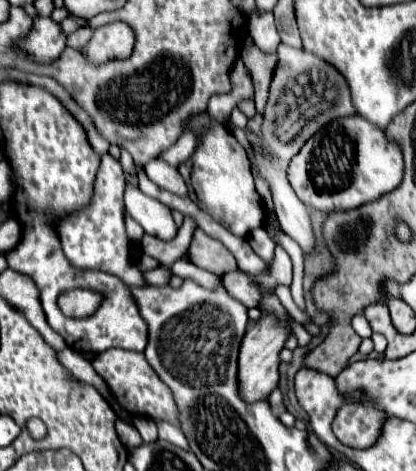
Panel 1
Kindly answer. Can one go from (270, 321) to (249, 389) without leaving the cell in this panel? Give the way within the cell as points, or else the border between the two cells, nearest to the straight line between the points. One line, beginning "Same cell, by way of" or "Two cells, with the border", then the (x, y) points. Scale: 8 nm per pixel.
Same cell, by way of (260, 356)

